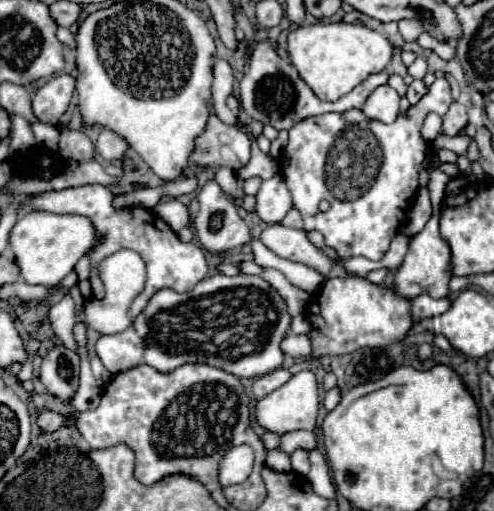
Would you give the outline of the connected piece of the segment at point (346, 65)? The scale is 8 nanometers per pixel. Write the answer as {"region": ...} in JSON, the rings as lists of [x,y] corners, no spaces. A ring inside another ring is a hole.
{"region":[[[328,22],[300,26],[288,34],[288,54],[292,66],[320,100],[336,102],[356,88],[370,74],[382,72],[392,58],[392,44],[376,30],[362,24]]]}

